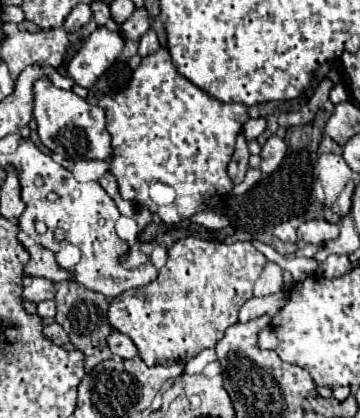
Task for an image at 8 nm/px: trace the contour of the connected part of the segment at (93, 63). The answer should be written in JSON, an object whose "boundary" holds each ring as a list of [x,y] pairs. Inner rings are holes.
{"boundary":[[[98,28],[88,36],[84,46],[68,64],[70,78],[84,88],[90,88],[120,56],[124,48],[124,38],[120,32],[110,32],[108,28]]]}

